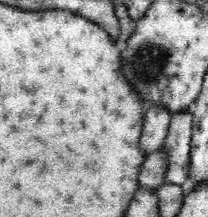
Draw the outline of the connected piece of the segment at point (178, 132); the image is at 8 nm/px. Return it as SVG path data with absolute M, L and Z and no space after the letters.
M192 113L172 115L170 133L162 151L168 155L168 169L164 181L168 185L186 185L188 169L190 169L190 143L192 143Z

